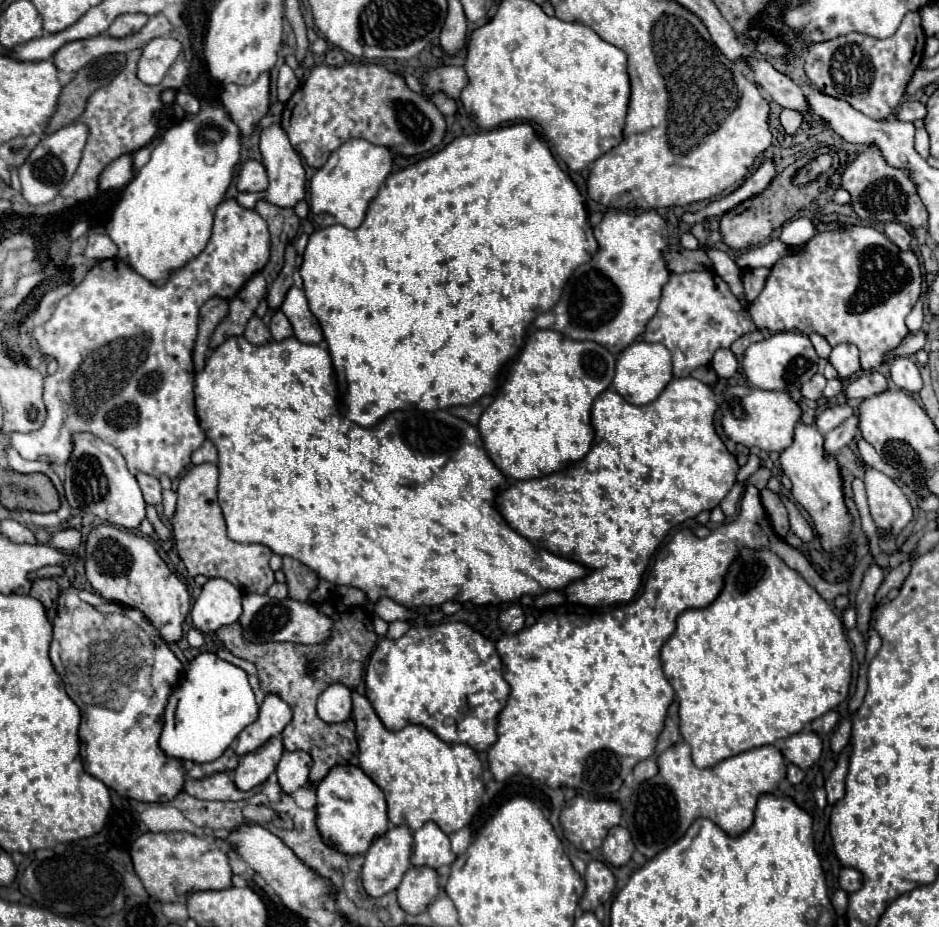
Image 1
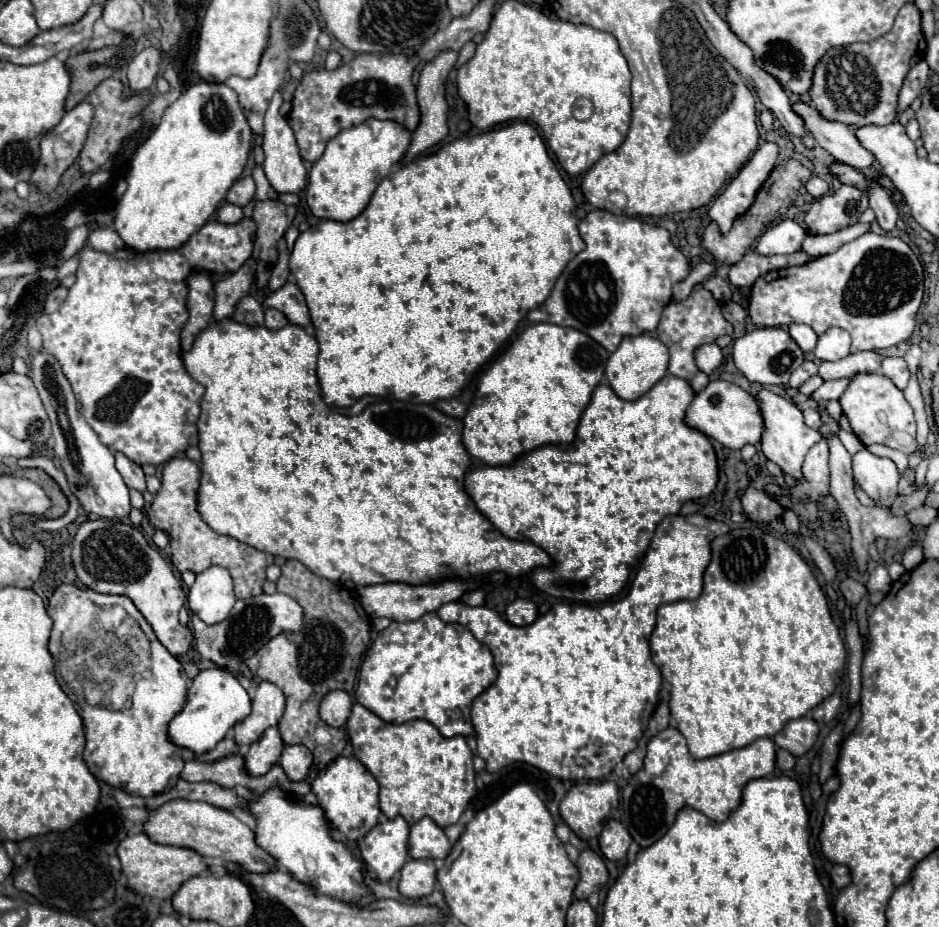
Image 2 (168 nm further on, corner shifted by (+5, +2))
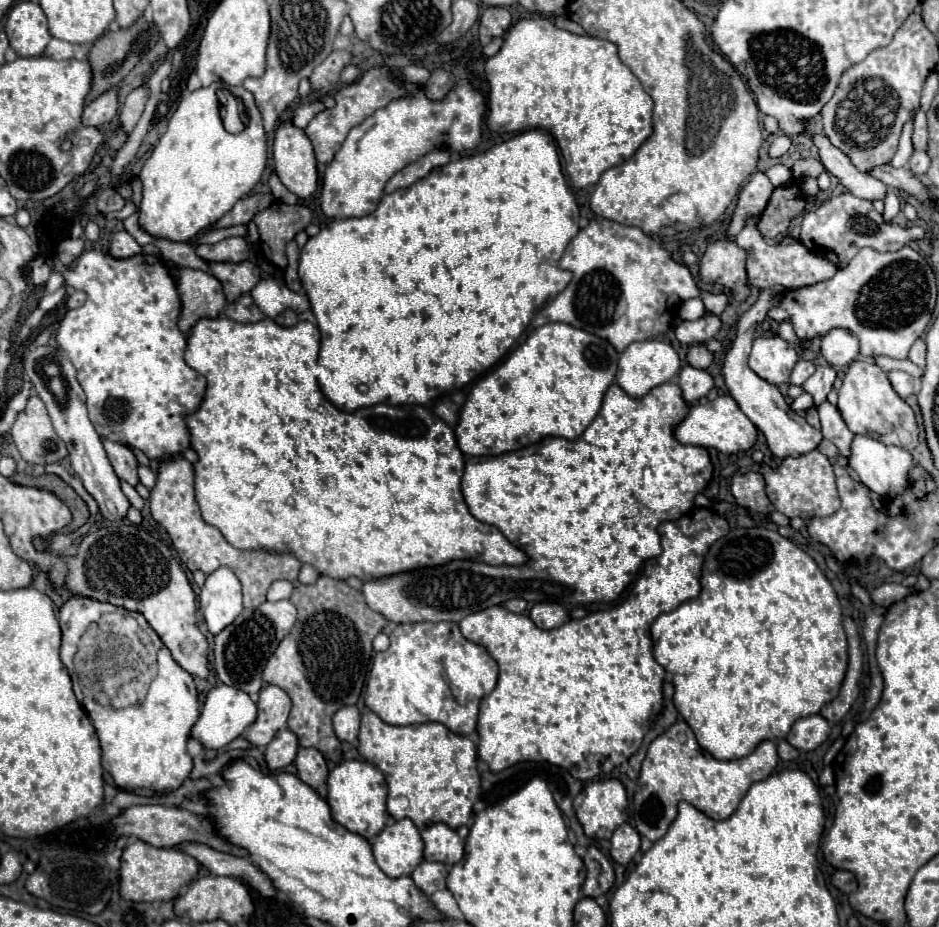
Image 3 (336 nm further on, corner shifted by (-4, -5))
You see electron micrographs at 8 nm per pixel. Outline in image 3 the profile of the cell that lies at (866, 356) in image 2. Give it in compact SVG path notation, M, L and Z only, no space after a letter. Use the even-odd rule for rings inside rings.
M818 366L816 372L802 384L802 388L810 396L814 396L814 402L824 402L834 380L836 380L836 372L830 366Z

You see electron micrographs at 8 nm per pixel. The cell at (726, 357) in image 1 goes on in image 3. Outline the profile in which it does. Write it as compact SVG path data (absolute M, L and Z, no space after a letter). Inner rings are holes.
M692 344L692 346L688 346L686 360L688 360L688 364L692 364L694 368L706 370L706 368L712 364L712 354L706 350L704 344Z

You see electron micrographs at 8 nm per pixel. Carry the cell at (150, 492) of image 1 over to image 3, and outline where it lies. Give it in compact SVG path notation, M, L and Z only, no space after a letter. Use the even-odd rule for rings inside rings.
M102 438L102 444L104 444L104 450L106 450L106 456L116 472L116 476L120 480L126 480L128 484L136 486L138 484L138 460L134 458L134 454L124 446L124 444L118 444L110 438Z

